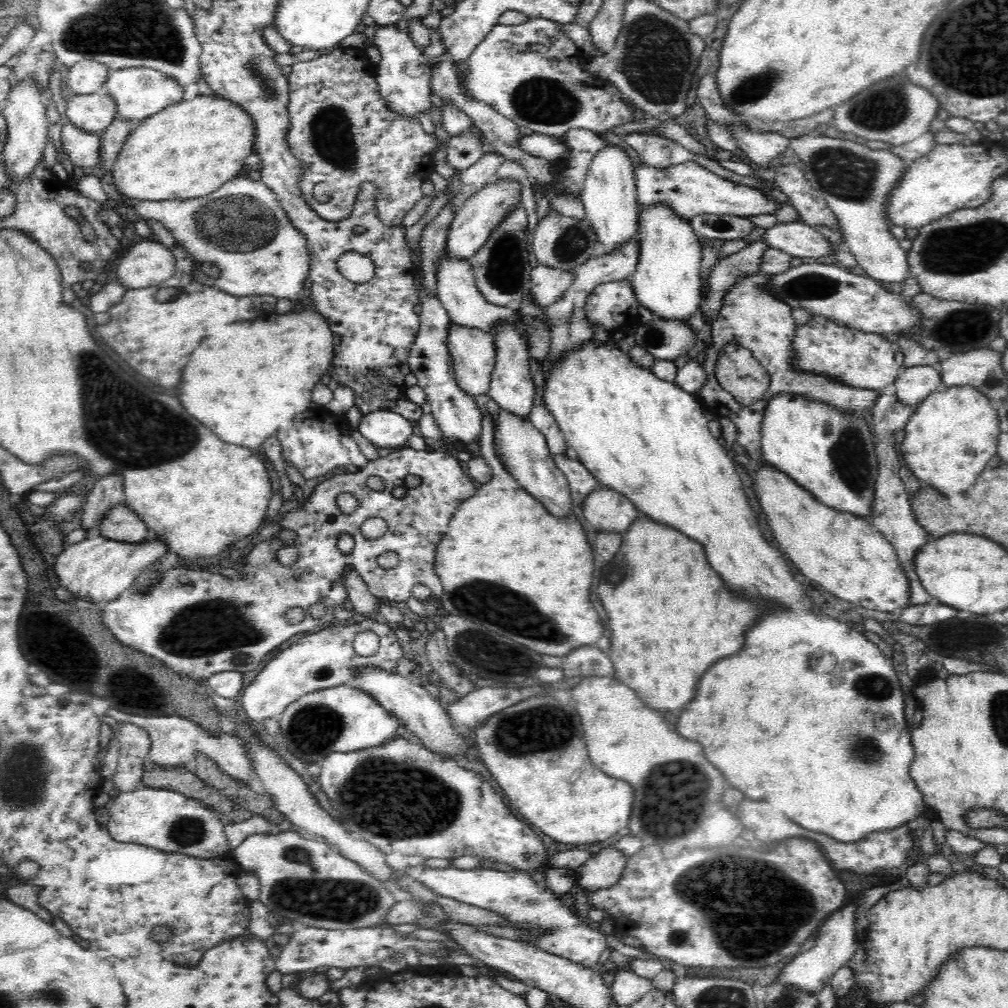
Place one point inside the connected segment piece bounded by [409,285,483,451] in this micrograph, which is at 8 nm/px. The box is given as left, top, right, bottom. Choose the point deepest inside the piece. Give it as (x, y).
(457, 414)

